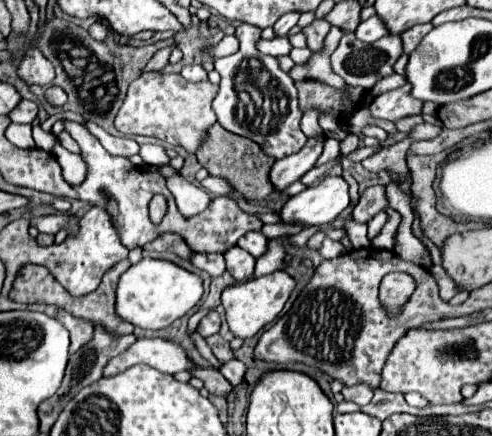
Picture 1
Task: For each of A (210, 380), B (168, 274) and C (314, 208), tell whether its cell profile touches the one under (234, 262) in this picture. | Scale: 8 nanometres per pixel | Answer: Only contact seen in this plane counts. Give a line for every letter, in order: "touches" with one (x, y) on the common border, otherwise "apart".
A: apart
B: apart
C: apart

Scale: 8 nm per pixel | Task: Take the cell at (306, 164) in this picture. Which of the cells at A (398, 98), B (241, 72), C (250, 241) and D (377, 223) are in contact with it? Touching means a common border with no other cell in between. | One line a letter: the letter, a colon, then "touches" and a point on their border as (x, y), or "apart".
A: apart
B: touches (293, 153)
C: apart
D: apart

